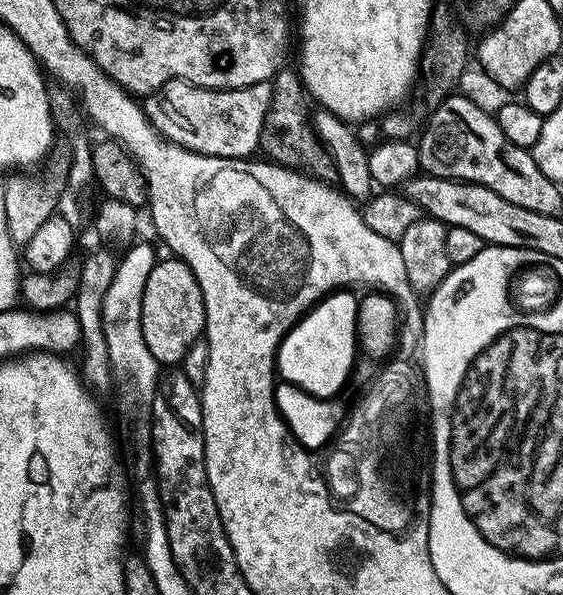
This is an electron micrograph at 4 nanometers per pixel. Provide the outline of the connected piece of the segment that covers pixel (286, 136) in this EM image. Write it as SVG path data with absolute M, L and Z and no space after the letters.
M290 67L280 69L272 78L270 107L260 136L259 152L275 164L285 168L307 172L320 177L324 171L335 172L336 165L332 154L326 149L316 134L312 124L312 111L309 111L310 98L297 70Z

